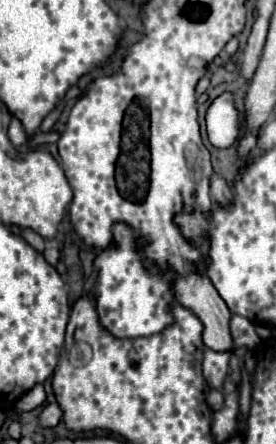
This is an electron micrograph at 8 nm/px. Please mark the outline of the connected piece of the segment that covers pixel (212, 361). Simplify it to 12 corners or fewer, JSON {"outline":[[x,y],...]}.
{"outline":[[205,352],[203,376],[215,390],[229,374],[231,352]]}

